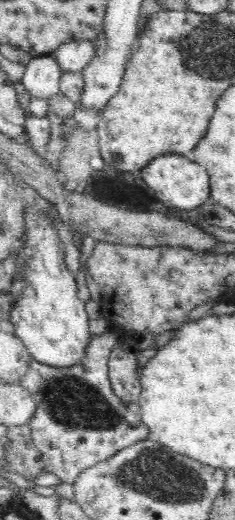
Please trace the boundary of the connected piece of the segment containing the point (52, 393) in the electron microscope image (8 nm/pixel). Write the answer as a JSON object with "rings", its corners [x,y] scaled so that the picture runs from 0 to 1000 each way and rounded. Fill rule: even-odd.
{"rings":[[[460,633],[443,642],[383,650],[336,694],[268,706],[187,700],[136,687],[111,715],[68,731],[106,752],[119,752],[123,763],[153,779],[153,788],[119,810],[140,856],[174,871],[191,904],[221,908],[260,927],[311,931],[362,900],[451,885],[515,862],[562,858],[634,838],[634,823],[609,810],[591,775],[523,771],[485,754],[460,723],[468,685],[502,658],[494,638]]]}

